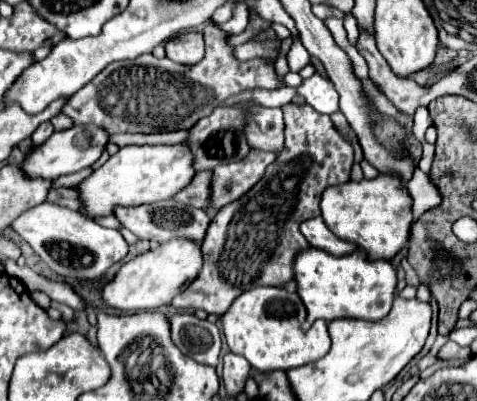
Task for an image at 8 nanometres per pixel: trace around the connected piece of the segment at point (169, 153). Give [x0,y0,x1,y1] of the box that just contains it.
[76,143,194,219]

